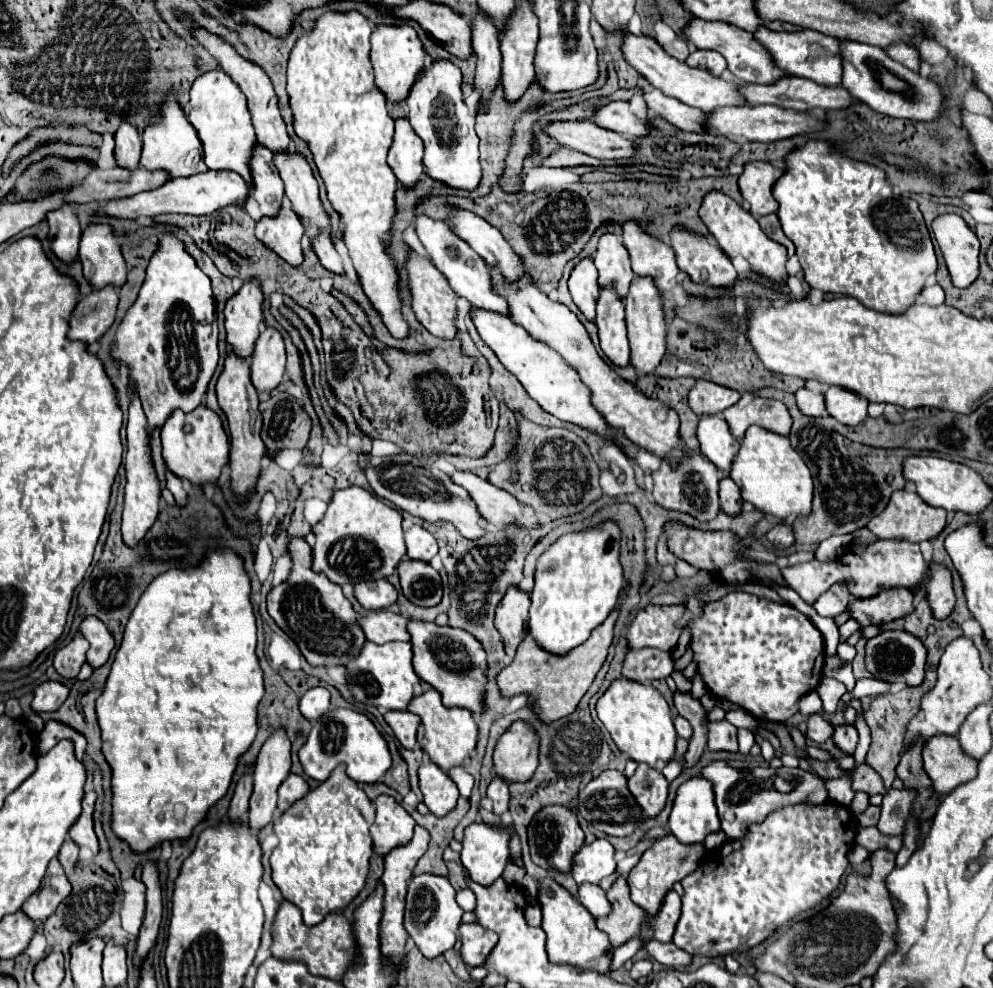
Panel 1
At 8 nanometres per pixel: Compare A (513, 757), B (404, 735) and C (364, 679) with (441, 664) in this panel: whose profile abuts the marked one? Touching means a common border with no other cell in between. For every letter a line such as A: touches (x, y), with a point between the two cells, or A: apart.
A: apart
B: apart
C: touches (412, 664)

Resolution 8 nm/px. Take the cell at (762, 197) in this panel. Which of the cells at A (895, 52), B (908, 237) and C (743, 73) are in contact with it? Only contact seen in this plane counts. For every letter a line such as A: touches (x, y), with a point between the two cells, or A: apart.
A: apart
B: touches (772, 192)
C: apart

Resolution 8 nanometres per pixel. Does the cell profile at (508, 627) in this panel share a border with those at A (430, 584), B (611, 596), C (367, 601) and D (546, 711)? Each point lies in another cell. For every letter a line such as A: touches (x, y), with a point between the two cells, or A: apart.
A: apart
B: touches (528, 613)
C: apart
D: touches (518, 645)

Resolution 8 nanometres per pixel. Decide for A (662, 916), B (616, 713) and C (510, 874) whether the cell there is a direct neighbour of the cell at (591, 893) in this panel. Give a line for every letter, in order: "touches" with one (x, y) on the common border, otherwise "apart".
A: apart
B: apart
C: apart

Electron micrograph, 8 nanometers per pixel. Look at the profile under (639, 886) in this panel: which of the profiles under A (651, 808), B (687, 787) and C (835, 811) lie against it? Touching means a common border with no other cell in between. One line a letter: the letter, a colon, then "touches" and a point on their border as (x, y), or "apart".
A: apart
B: touches (683, 841)
C: touches (696, 867)

